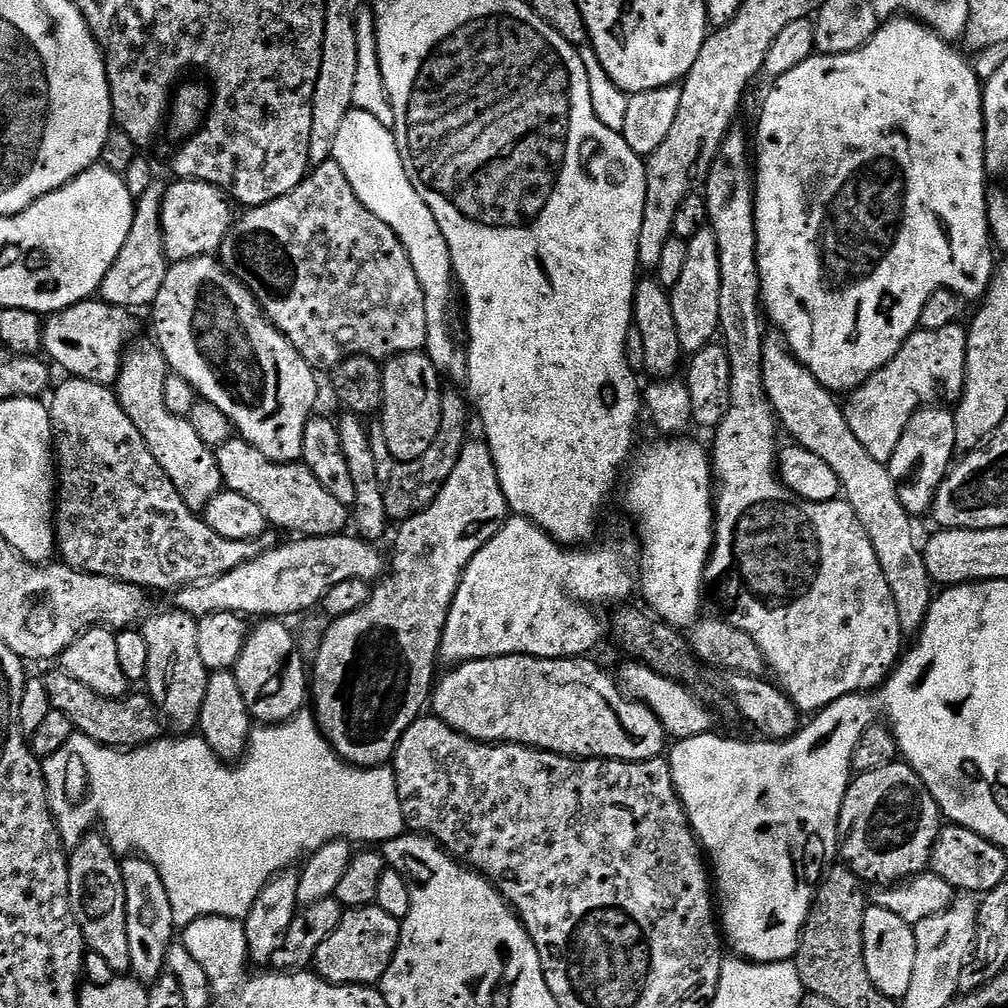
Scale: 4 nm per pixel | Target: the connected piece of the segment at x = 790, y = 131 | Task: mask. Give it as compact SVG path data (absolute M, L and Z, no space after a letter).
M893 18L881 23L876 33L870 38L866 46L862 46L857 52L850 54L838 54L837 56L826 56L813 54L807 60L794 66L790 74L782 74L775 77L772 89L760 108L760 121L756 124L756 140L754 136L754 203L756 206L756 261L758 262L758 274L760 275L760 303L762 311L778 331L784 332L782 340L800 362L802 367L810 372L820 383L822 388L827 388L833 394L851 394L860 385L865 384L882 366L886 366L898 354L898 350L906 343L908 337L917 331L922 314L922 306L926 306L926 298L934 294L940 288L948 288L965 301L973 300L979 302L984 299L990 286L990 278L994 267L992 260L993 249L990 247L990 233L988 230L988 193L989 189L984 188L986 181L986 169L984 166L984 90L981 77L976 75L976 69L971 63L964 61L960 52L955 52L953 45L943 40L937 32L932 31L929 25L915 18Z

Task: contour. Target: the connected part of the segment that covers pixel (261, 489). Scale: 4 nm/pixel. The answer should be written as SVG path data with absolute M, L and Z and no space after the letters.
M233 438L215 449L216 461L224 479L224 488L250 498L266 514L273 529L285 528L297 537L338 536L350 524L349 505L338 502L302 462L276 464L266 454L254 450L245 440Z

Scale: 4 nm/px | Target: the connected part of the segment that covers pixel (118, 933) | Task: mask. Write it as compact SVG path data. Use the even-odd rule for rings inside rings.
M89 834L71 849L70 906L84 935L88 952L99 954L114 974L131 973L130 941L126 939L126 890L117 853L103 835Z

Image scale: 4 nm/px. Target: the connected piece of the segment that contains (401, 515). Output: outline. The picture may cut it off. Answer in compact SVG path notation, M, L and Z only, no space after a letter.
M450 390L444 392L442 422L437 437L434 438L430 449L426 450L421 458L411 460L406 464L390 454L380 420L374 418L369 421L367 430L371 442L371 454L374 455L374 466L377 467L379 486L382 490L383 502L386 505L389 519L403 522L425 509L441 492L446 479L450 478L450 474L454 472L454 466L457 465L461 450L468 438L466 422L469 409L465 397L462 394L461 396L450 392Z

